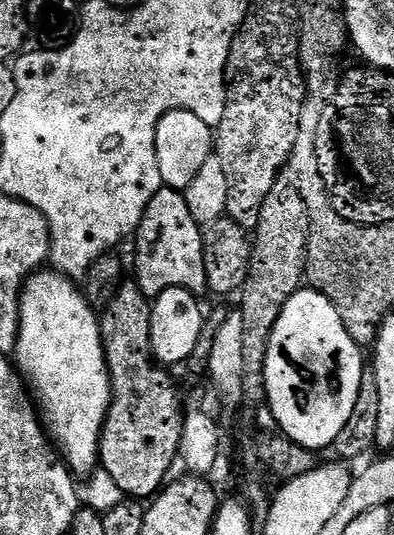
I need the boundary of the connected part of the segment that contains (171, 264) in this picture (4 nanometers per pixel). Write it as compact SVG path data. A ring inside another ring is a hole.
M164 188L157 192L157 196L153 196L153 200L149 200L139 229L133 235L134 242L133 278L145 297L154 300L169 288L181 288L196 296L207 290L203 230L193 220L183 192Z

